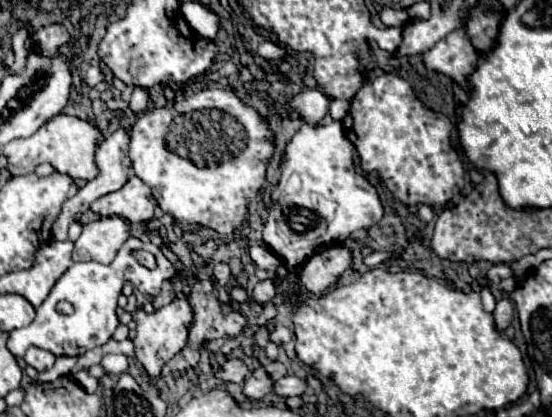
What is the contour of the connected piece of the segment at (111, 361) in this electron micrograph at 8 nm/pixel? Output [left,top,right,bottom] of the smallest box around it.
[101,355,127,375]

